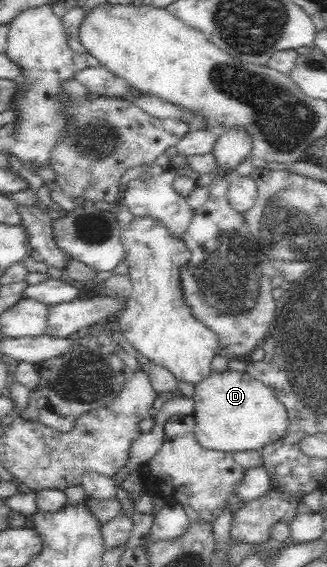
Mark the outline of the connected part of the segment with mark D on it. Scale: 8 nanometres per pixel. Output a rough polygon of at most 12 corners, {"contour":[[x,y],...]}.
{"contour":[[246,371],[194,384],[194,441],[260,450],[288,430],[286,408]]}

